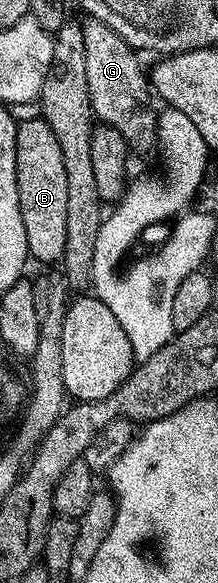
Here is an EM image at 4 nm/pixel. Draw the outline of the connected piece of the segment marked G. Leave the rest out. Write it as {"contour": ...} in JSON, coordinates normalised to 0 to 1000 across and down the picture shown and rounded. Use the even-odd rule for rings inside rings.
{"contour":[[[399,38],[376,55],[404,111],[404,160],[436,199],[482,216],[537,221],[610,257],[615,252],[633,259],[665,252],[702,254],[716,245],[725,201],[716,184],[688,178],[697,156],[679,148],[674,123],[633,117],[638,96],[619,82],[592,81],[486,39]]]}

